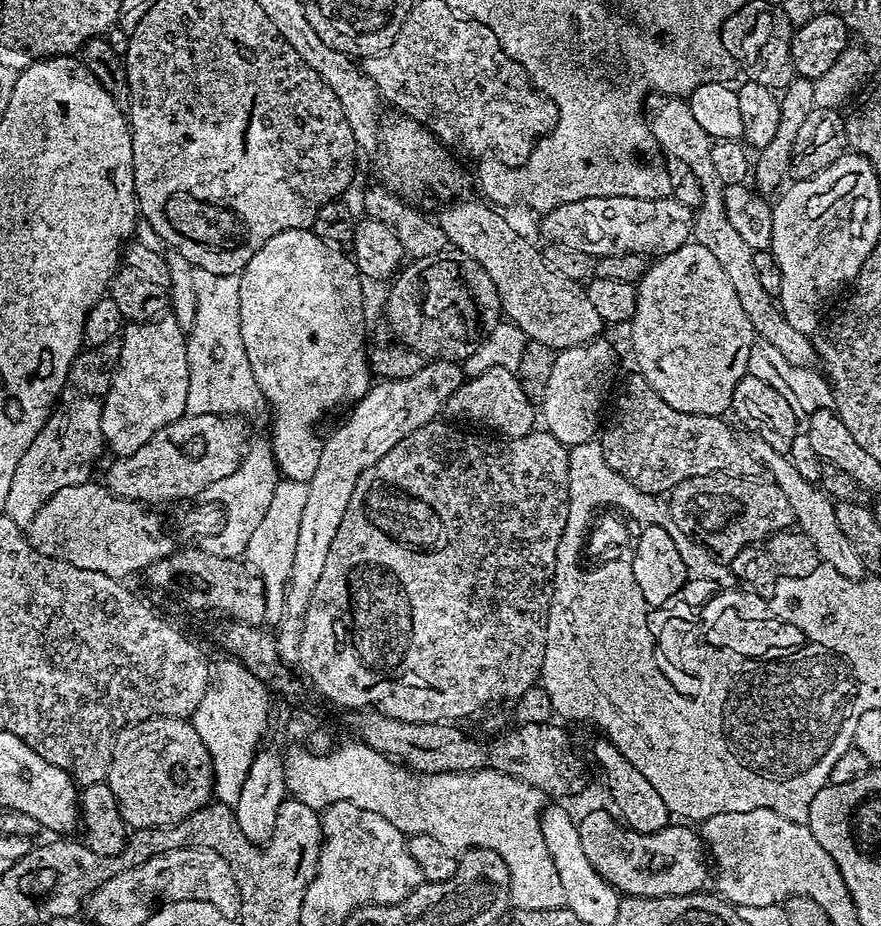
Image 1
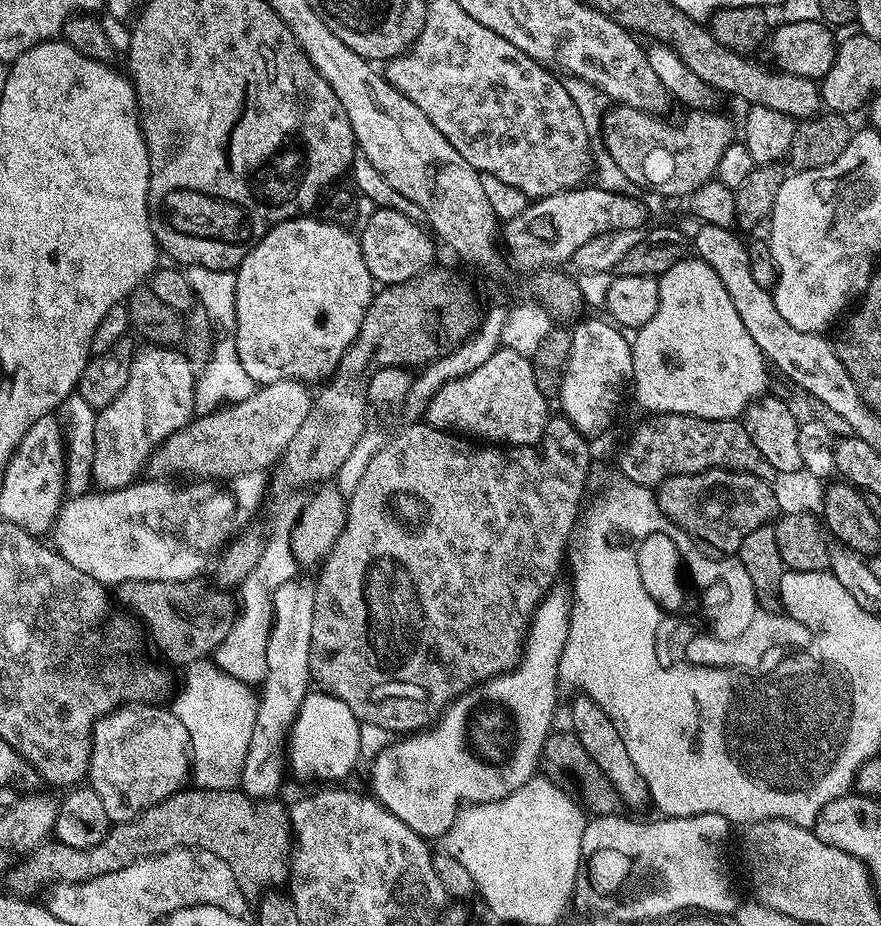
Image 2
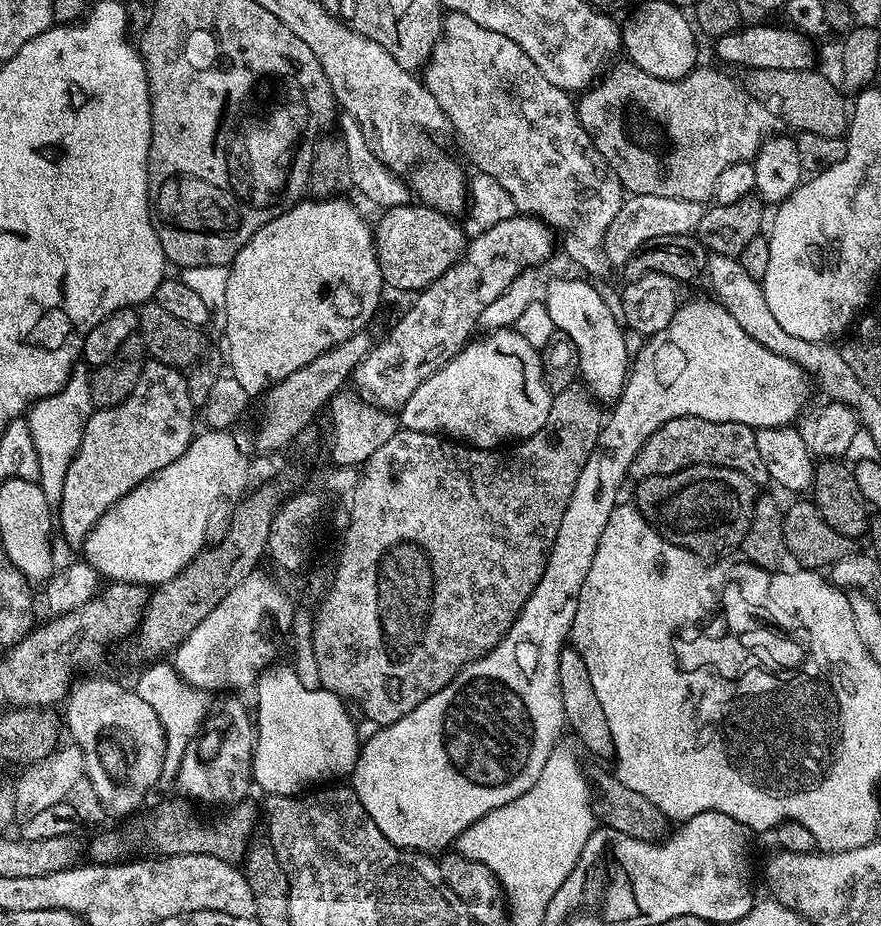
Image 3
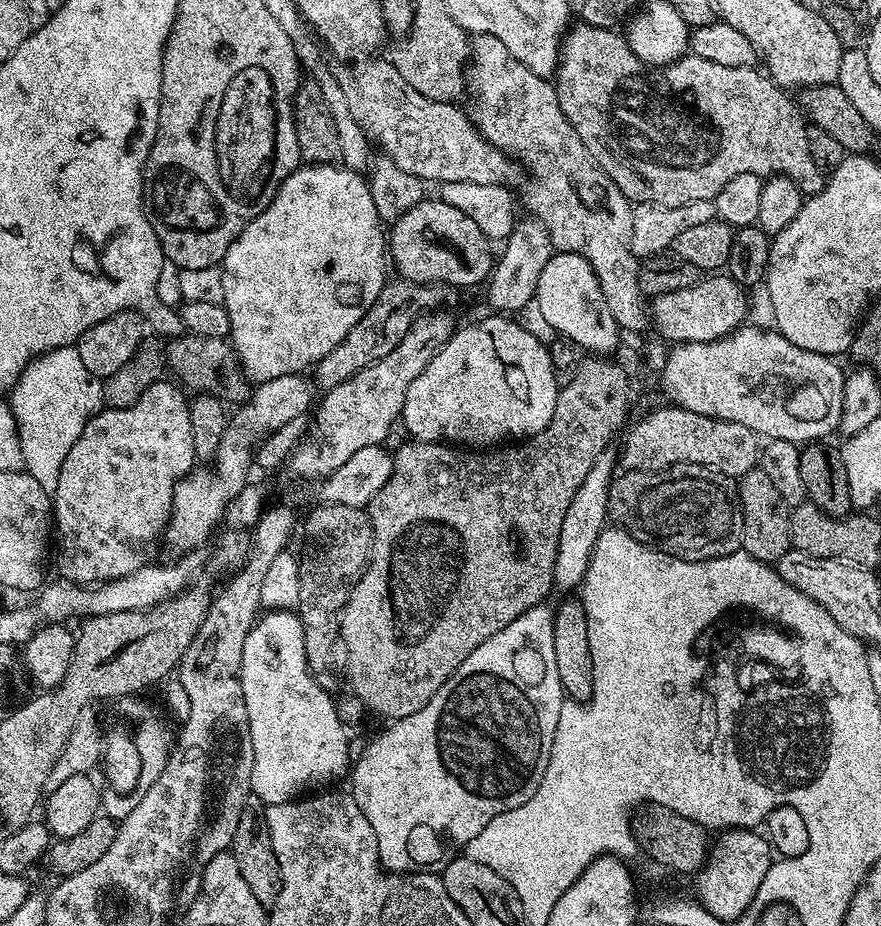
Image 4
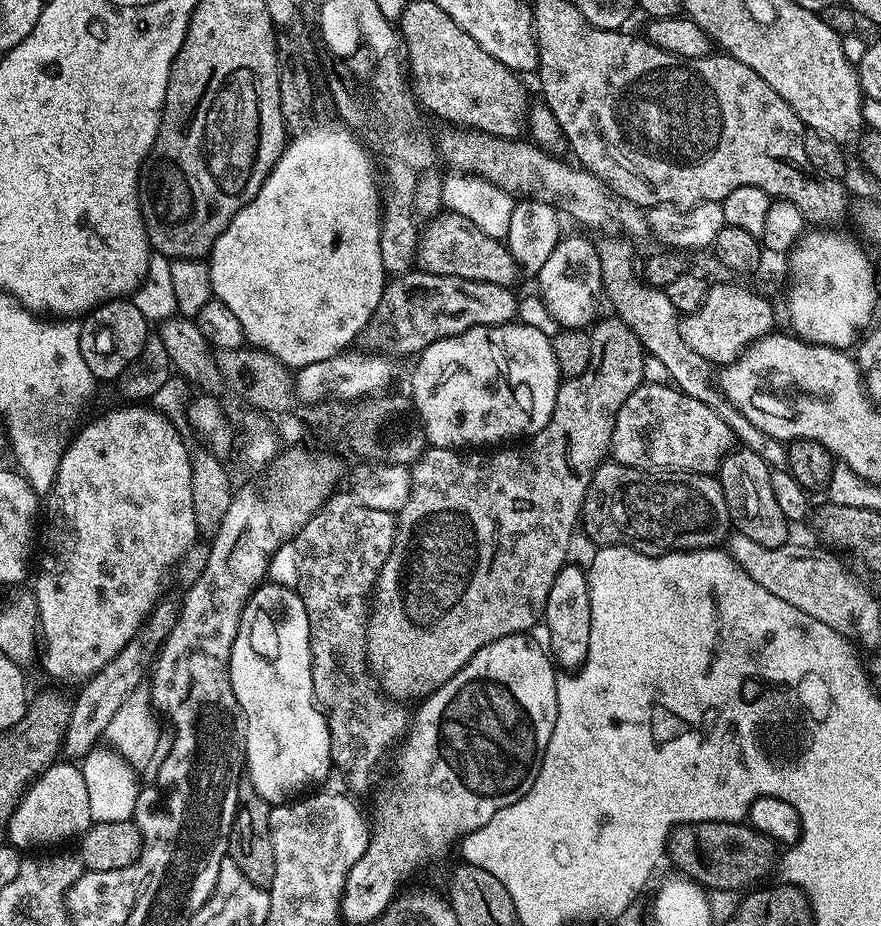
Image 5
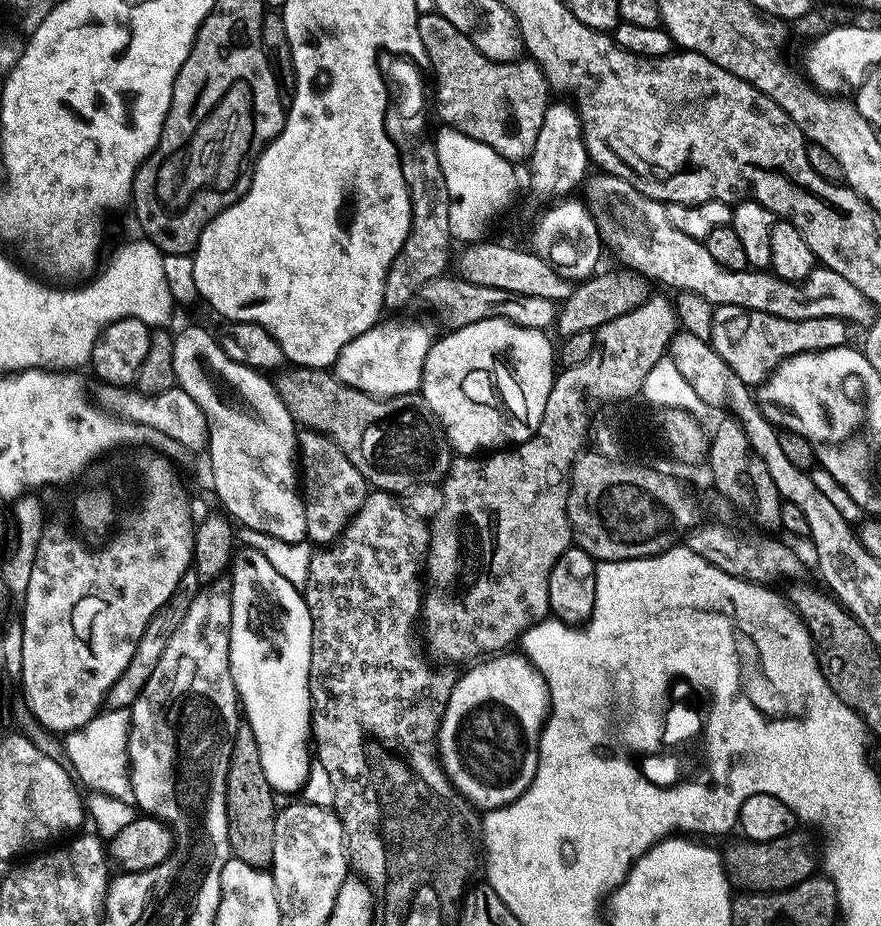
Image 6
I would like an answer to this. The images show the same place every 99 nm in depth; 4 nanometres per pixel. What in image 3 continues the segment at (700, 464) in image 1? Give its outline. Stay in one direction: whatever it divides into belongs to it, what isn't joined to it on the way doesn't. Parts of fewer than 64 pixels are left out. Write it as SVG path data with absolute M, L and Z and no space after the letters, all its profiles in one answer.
M679 416L654 430L654 434L646 438L642 450L638 450L632 463L631 475L645 480L651 476L674 474L695 464L733 468L746 474L758 486L769 483L766 465L758 454L756 432L750 426L738 422L710 422L706 418L693 416Z

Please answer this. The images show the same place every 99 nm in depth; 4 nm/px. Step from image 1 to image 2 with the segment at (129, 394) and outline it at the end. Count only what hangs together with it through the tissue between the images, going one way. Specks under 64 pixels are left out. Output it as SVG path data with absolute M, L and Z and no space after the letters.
M161 344L137 347L122 394L96 413L91 483L97 489L111 490L137 483L139 472L145 471L156 447L194 419L196 377L182 351L163 348Z

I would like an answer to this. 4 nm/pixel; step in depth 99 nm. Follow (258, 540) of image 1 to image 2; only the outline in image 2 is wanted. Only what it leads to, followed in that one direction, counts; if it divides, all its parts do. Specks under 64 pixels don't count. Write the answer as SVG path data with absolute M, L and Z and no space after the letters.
M289 495L272 516L272 526L268 529L258 562L250 574L239 585L238 615L233 619L229 632L224 636L212 655L213 661L222 671L251 686L263 683L267 669L267 647L271 632L276 629L274 592L283 583L295 579L298 565L291 553L291 531L300 514L301 499Z

